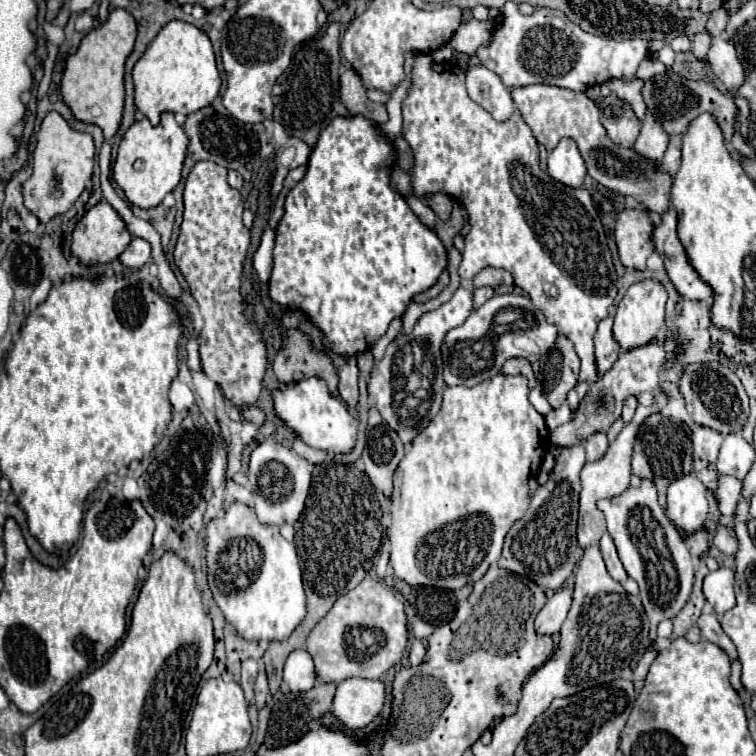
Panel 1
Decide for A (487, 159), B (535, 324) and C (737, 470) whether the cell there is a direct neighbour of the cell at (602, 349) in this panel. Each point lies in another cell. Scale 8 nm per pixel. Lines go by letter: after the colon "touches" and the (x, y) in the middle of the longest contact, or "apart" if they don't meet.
A: touches (593, 342)
B: apart
C: apart

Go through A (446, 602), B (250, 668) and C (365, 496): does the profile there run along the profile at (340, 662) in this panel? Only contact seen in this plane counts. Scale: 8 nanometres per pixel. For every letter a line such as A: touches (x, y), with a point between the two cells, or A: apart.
A: touches (400, 596)
B: apart
C: touches (324, 616)

